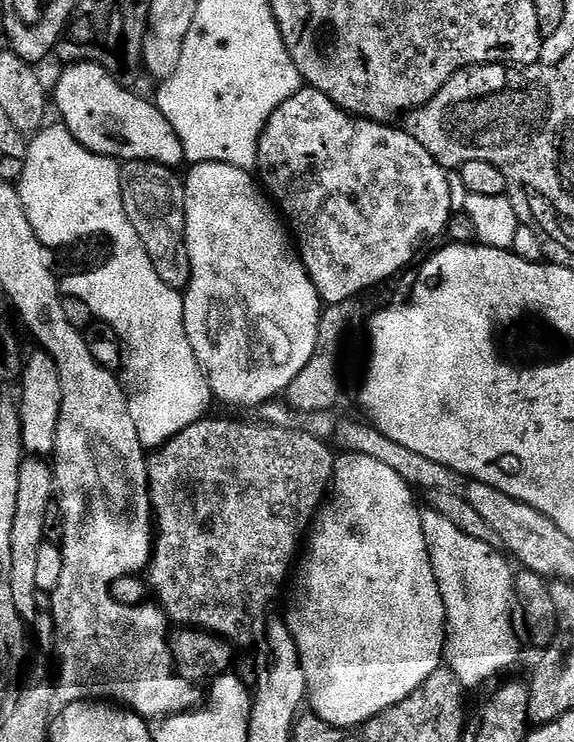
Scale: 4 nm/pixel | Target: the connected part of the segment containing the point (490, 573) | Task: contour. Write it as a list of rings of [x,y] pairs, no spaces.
[[[431,510],[421,511],[420,517],[448,619],[443,663],[465,689],[472,690],[499,672],[514,667],[522,651],[512,621],[514,568],[495,552],[497,549],[493,545],[462,534],[450,518],[442,518],[442,514]]]

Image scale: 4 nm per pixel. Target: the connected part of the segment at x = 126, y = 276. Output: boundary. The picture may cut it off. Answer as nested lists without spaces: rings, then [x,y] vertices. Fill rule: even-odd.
[[[45,126],[35,133],[28,144],[28,156],[23,162],[24,172],[20,175],[18,181],[18,191],[22,198],[22,206],[26,210],[26,218],[30,218],[30,226],[34,226],[34,234],[38,234],[38,238],[45,246],[53,250],[59,250],[59,248],[66,247],[67,244],[76,244],[79,240],[86,239],[87,236],[109,236],[112,239],[112,257],[101,268],[96,268],[93,272],[80,272],[77,276],[63,277],[62,292],[64,296],[82,298],[82,302],[86,302],[86,306],[90,306],[93,317],[99,323],[109,324],[114,326],[114,330],[118,330],[120,340],[126,349],[126,359],[122,365],[122,380],[128,391],[128,405],[130,406],[130,418],[134,418],[134,430],[138,430],[138,438],[145,450],[160,448],[165,442],[175,438],[182,430],[186,430],[190,425],[197,424],[198,421],[205,419],[207,412],[204,411],[207,410],[208,403],[213,403],[214,397],[212,389],[208,387],[208,381],[204,379],[204,371],[200,369],[194,358],[194,346],[190,346],[190,338],[186,338],[184,297],[177,289],[166,286],[166,282],[162,282],[162,278],[158,278],[158,270],[154,270],[154,262],[150,262],[138,234],[134,234],[134,226],[130,226],[130,218],[126,218],[126,210],[122,206],[122,186],[120,185],[121,165],[111,156],[99,156],[83,148],[63,126],[57,126],[57,128]]]

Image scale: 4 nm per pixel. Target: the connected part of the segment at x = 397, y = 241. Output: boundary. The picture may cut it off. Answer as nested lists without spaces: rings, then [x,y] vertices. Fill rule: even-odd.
[[[307,86],[301,87],[299,92],[294,93],[266,122],[264,132],[260,136],[258,146],[258,158],[254,162],[255,171],[258,173],[258,180],[261,185],[270,193],[277,209],[282,213],[291,235],[294,237],[295,247],[300,254],[300,260],[306,266],[314,286],[318,290],[321,301],[325,305],[355,300],[367,288],[396,276],[416,256],[416,247],[424,239],[432,240],[444,232],[448,219],[452,216],[452,184],[448,181],[449,173],[437,160],[403,127],[392,128],[391,123],[379,120],[364,120],[361,116],[351,116],[344,112],[326,94]]]

